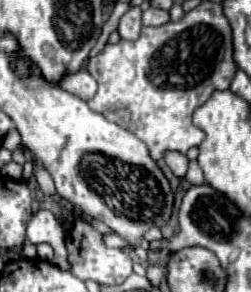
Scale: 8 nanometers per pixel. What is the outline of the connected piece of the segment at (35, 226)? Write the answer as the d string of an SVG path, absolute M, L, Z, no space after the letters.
M39 210L31 222L27 224L27 240L37 244L51 244L51 248L55 250L55 258L53 264L57 264L59 268L67 270L67 250L65 250L65 226L61 224L61 220L55 218L53 212L49 210Z

